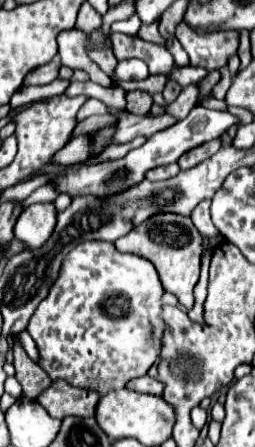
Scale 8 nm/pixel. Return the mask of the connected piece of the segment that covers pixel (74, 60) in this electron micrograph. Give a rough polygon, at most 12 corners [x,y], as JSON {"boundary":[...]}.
{"boundary":[[78,29],[58,35],[62,65],[84,69],[102,87],[112,79],[84,51],[84,35]]}

